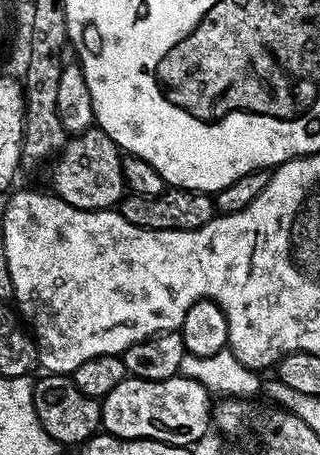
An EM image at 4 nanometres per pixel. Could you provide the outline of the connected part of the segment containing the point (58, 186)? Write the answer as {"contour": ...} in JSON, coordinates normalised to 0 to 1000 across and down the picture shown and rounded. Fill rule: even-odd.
{"contour":[[[309,281],[225,297],[163,349],[163,424],[250,462],[356,459],[397,424],[378,367],[381,345],[381,332],[353,314],[347,299]]]}

